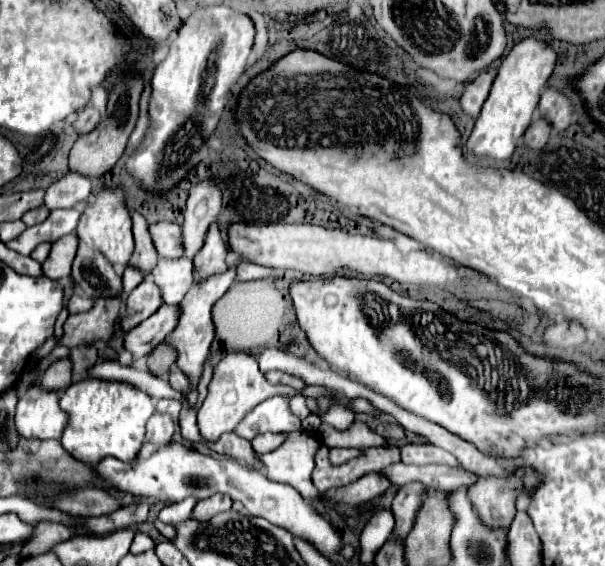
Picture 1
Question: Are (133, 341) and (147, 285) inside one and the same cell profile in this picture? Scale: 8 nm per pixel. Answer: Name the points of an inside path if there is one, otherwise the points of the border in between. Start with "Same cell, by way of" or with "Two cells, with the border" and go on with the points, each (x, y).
Two cells, with the border (127, 333), (132, 328), (139, 326), (146, 318), (155, 314), (156, 310), (159, 310), (163, 303)

